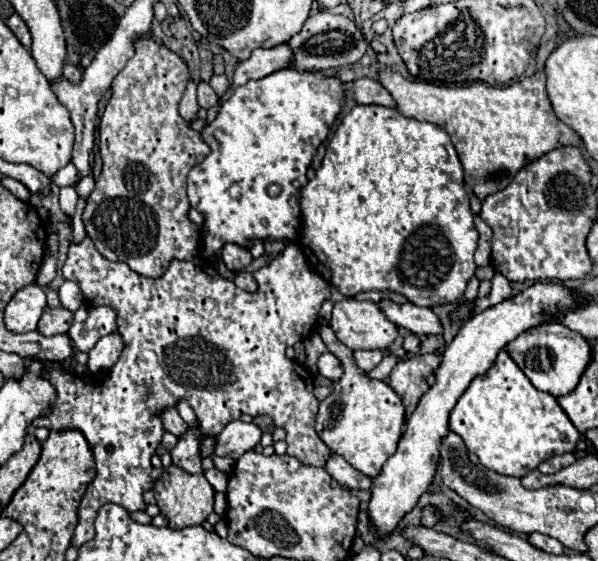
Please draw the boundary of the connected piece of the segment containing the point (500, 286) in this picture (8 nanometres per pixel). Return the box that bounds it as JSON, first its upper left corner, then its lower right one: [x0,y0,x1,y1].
[475,274,511,312]

